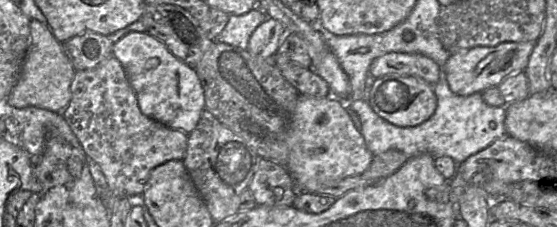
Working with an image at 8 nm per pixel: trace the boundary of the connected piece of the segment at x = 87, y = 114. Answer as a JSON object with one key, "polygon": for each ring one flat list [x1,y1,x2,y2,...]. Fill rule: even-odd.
{"polygon":[[115,56,97,67,76,71,71,100,63,111,88,159,97,163,109,189,118,197,141,196,151,171,170,160,183,160,188,134,145,116,139,109,128,75]]}

